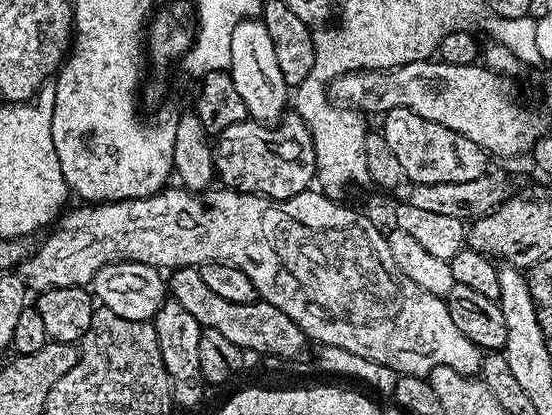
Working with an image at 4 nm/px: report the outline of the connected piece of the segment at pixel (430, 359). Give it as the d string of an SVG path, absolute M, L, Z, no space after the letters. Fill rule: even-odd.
M168 185L156 195L150 195L144 199L123 199L119 203L100 203L98 205L79 205L76 211L68 210L66 214L58 220L59 228L48 237L47 240L40 242L35 251L30 255L21 268L21 274L27 280L27 286L32 292L38 293L48 291L54 287L87 287L92 282L94 275L103 266L117 262L143 262L145 265L153 266L158 269L174 269L176 267L200 267L203 263L232 263L237 269L241 269L255 286L255 292L258 298L264 303L273 305L285 313L285 317L293 317L297 325L307 334L308 340L325 347L336 347L345 349L349 353L357 353L357 357L365 357L377 365L385 365L393 369L399 375L422 375L430 376L431 370L435 367L448 367L457 369L457 373L462 375L474 376L483 366L484 352L457 325L453 325L453 317L449 317L449 309L446 302L440 296L433 293L425 293L393 261L393 253L389 253L387 244L387 235L379 232L371 224L371 219L367 215L362 215L359 211L354 211L351 207L346 207L343 203L335 203L332 196L319 189L308 189L297 193L297 197L289 197L272 201L266 197L258 195L246 195L244 191L232 191L230 189L208 189L206 191L185 191L178 185Z

